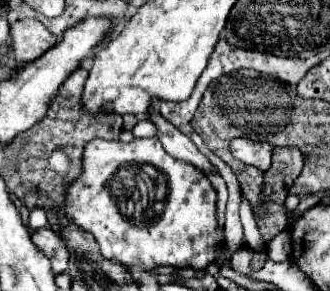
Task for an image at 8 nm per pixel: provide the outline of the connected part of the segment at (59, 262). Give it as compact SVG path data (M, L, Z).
M51 228L33 230L31 232L31 240L51 260L51 266L53 266L55 274L61 274L61 272L67 270L69 252L67 252L67 248L61 244L59 236Z

